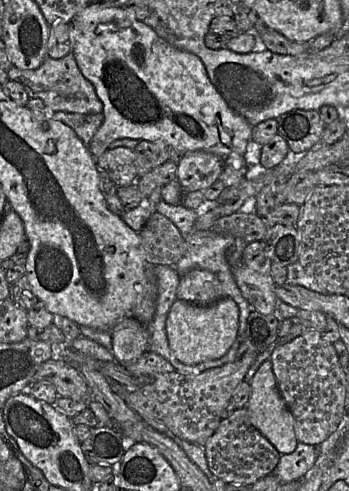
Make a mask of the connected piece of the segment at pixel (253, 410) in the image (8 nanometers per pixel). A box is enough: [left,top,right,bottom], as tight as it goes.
[246,359,298,454]

